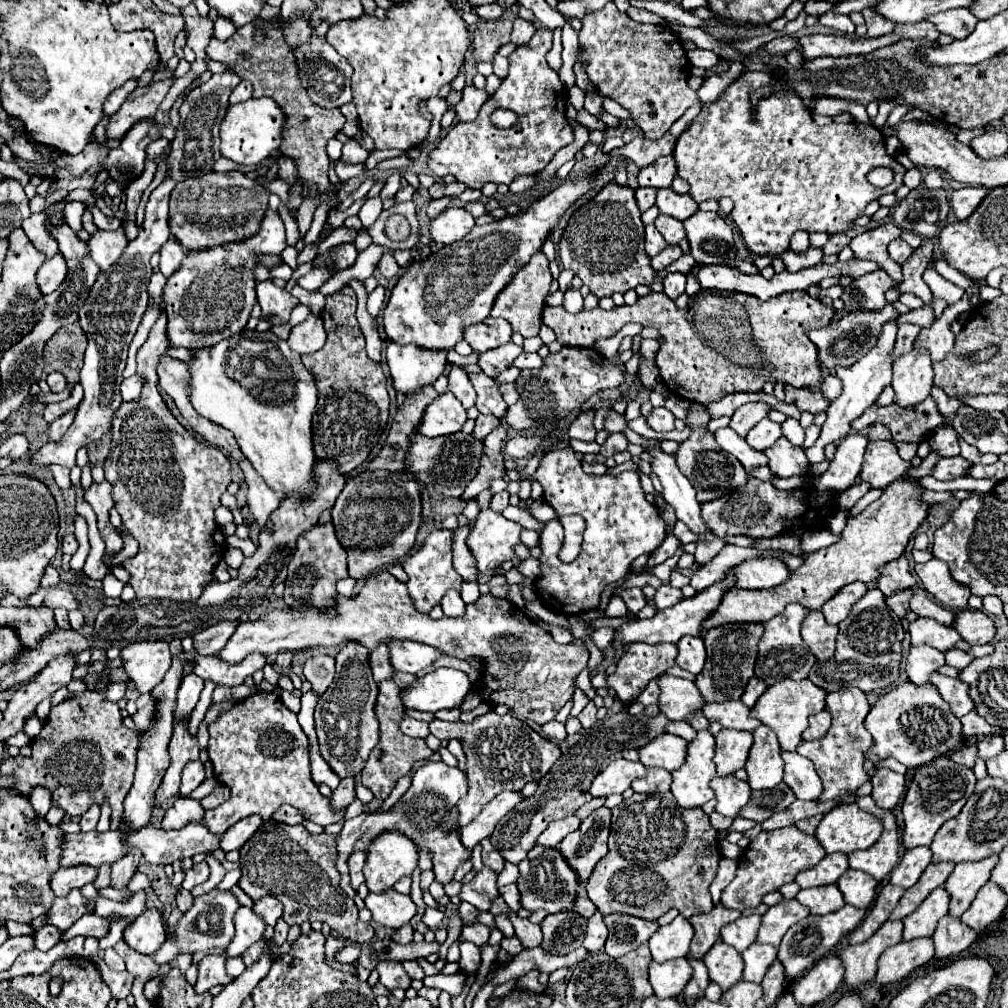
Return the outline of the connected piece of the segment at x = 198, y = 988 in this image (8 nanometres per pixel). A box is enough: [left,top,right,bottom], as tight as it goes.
[195,956,233,994]

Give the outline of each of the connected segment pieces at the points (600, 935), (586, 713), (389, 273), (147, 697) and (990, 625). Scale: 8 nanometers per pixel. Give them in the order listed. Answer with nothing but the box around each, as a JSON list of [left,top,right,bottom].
[[583,912,607,952],[579,700,597,728],[377,254,401,280],[131,692,157,738],[953,610,995,644]]

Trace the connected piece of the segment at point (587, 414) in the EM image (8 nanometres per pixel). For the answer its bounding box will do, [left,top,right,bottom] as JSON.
[567,410,595,442]

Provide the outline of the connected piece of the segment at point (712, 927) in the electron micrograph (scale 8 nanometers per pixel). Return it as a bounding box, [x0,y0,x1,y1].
[689,904,741,960]

